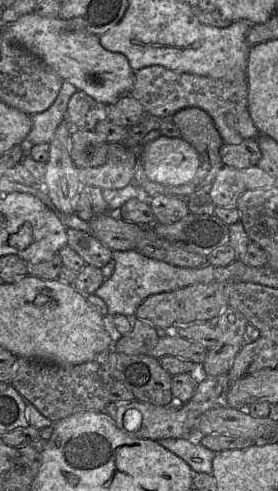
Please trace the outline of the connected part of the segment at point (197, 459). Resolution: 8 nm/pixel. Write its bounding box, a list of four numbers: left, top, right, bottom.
[157,438,216,474]

